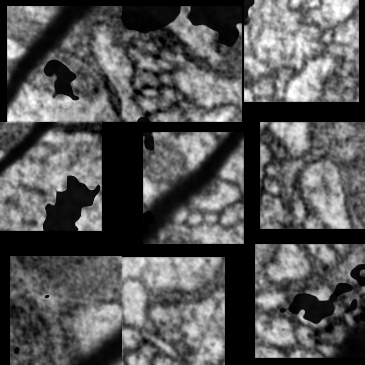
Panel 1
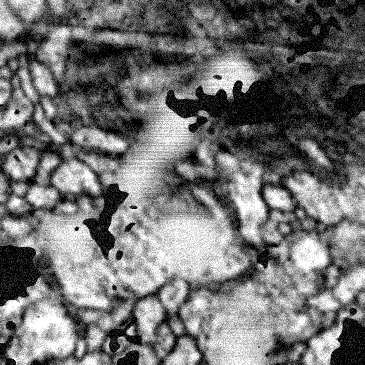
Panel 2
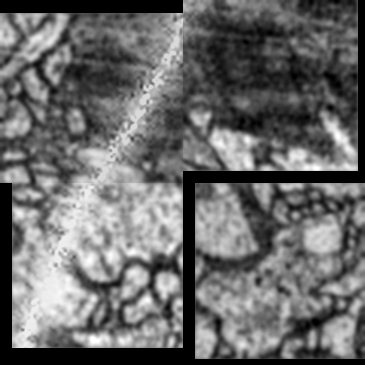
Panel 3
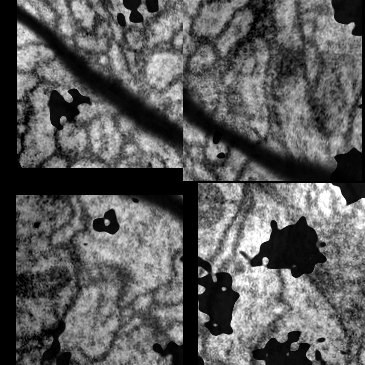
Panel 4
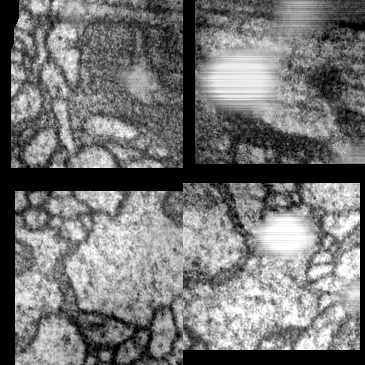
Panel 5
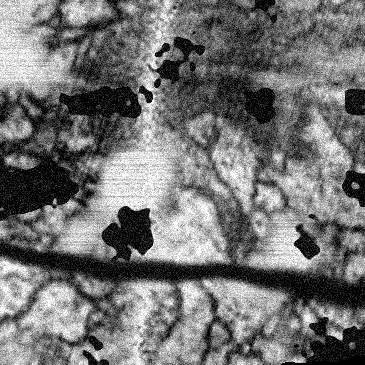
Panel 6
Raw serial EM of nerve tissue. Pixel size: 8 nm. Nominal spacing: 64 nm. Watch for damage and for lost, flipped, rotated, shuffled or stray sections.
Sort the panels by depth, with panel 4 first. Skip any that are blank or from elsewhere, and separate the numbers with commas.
4, 6, 3, 2, 5, 1

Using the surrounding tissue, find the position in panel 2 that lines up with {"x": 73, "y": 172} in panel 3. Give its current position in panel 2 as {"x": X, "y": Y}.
{"x": 74, "y": 150}

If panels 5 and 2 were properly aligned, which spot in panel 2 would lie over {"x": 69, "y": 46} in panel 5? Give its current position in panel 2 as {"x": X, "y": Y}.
{"x": 58, "y": 61}

